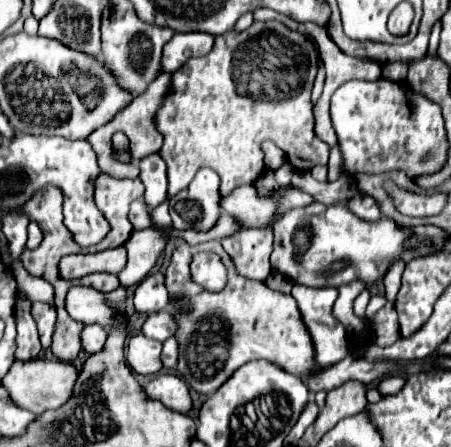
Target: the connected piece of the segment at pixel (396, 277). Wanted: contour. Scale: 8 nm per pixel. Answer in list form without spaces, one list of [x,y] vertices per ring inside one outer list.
[[[396,260],[390,266],[390,272],[386,272],[386,276],[382,279],[383,285],[401,285],[401,278],[404,271],[404,262]]]

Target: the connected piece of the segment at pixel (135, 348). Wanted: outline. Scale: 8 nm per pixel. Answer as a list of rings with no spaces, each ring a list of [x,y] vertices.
[[[134,334],[128,342],[128,352],[126,352],[126,360],[130,364],[130,368],[136,374],[148,376],[154,374],[158,370],[162,370],[162,362],[160,362],[160,350],[162,344],[156,340],[150,340],[142,334]]]

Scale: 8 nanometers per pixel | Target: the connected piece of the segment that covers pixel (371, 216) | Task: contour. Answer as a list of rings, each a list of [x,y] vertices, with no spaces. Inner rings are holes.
[[[360,194],[360,196],[354,196],[350,202],[348,202],[348,208],[362,220],[366,222],[376,222],[380,220],[380,208],[378,208],[378,202],[372,198],[372,196],[366,196],[366,194]]]

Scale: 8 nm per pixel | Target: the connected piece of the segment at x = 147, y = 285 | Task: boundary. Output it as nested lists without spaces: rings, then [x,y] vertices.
[[[160,272],[144,278],[134,292],[134,306],[142,314],[162,310],[166,308],[166,302],[168,302],[168,292],[164,288],[164,274]]]

